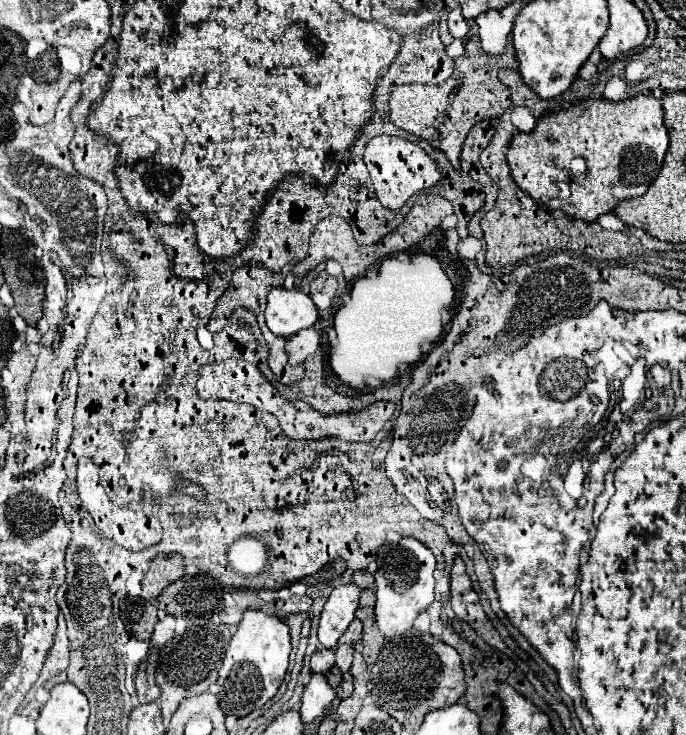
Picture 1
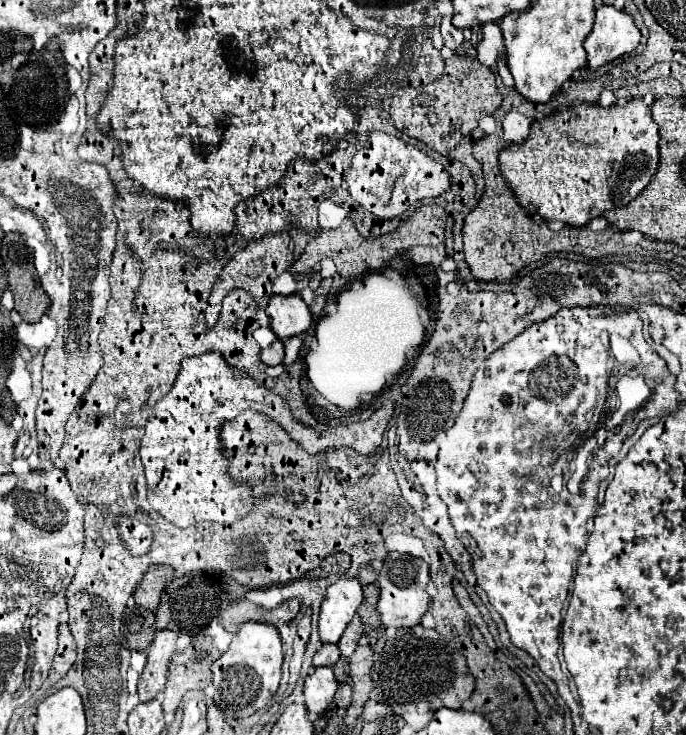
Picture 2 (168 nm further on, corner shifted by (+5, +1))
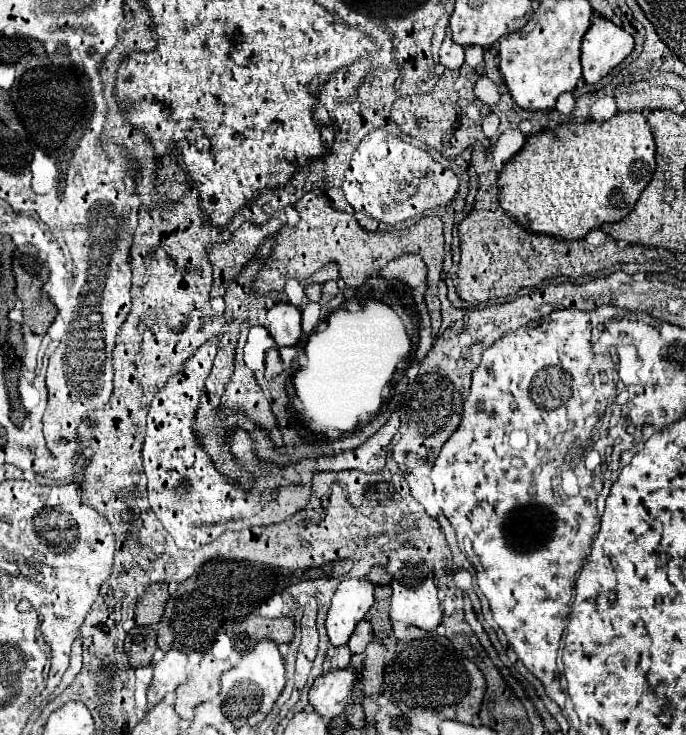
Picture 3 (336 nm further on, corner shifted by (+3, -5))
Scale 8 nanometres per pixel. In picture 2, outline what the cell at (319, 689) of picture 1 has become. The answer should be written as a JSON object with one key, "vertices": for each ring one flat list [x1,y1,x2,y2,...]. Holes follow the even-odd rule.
{"vertices":[[317,667,311,675,305,677,305,705,309,713,321,713,335,697,337,679,333,677,331,667]]}

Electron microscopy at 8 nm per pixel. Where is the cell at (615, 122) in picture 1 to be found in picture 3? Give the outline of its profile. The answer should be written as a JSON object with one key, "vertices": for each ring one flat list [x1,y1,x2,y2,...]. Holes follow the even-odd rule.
{"vertices":[[617,113,607,121,555,121,549,119,545,129,525,137,523,149,505,163,497,187,503,211,521,221,521,225,539,235,553,235,568,240,583,239,591,229,603,223,615,223,627,217,639,195,649,185,655,171,655,141,643,113]]}

